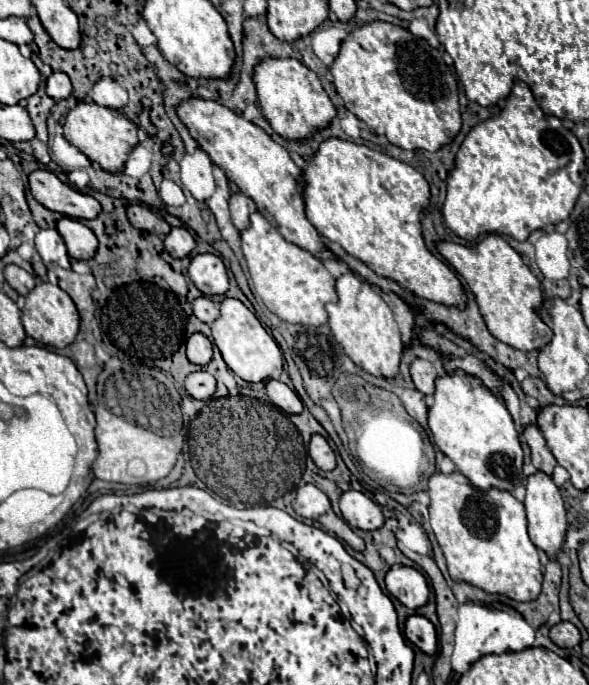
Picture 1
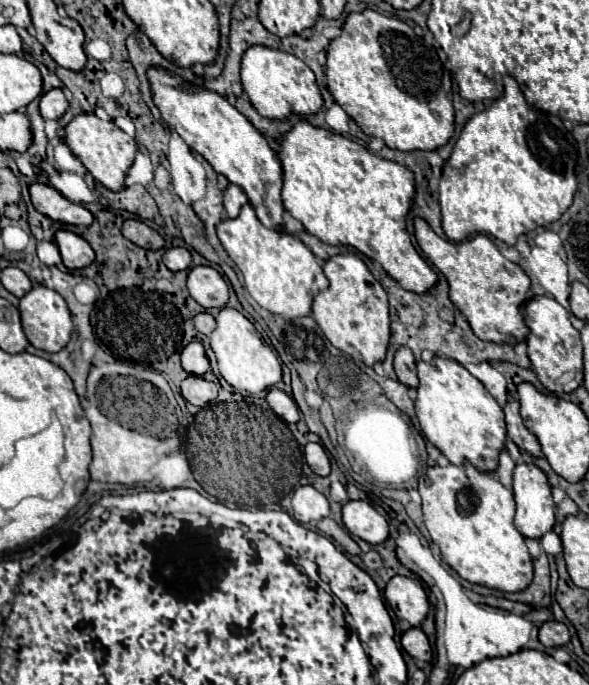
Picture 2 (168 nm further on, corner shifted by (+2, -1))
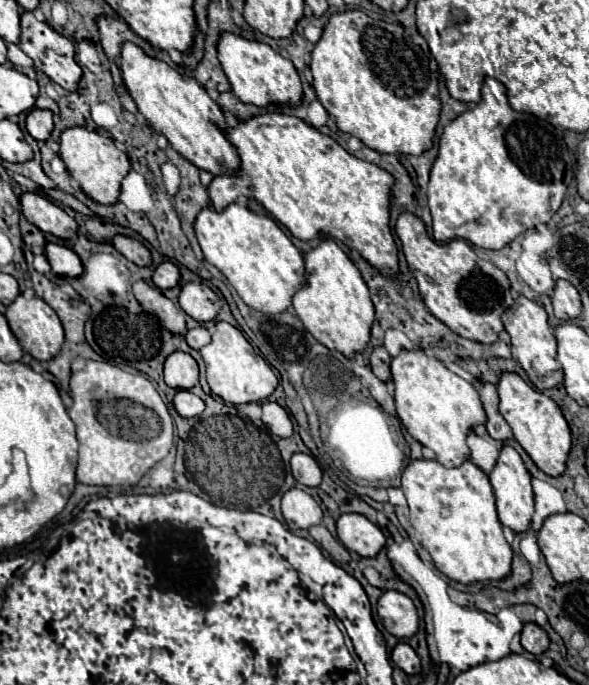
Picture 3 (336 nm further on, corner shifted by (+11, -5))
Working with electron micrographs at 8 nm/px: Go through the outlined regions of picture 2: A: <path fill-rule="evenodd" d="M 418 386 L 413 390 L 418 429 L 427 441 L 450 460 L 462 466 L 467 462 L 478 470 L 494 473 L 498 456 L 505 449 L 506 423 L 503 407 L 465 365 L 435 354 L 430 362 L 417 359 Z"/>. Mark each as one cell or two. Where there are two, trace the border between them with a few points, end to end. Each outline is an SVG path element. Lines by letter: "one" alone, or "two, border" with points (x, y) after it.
A: one

